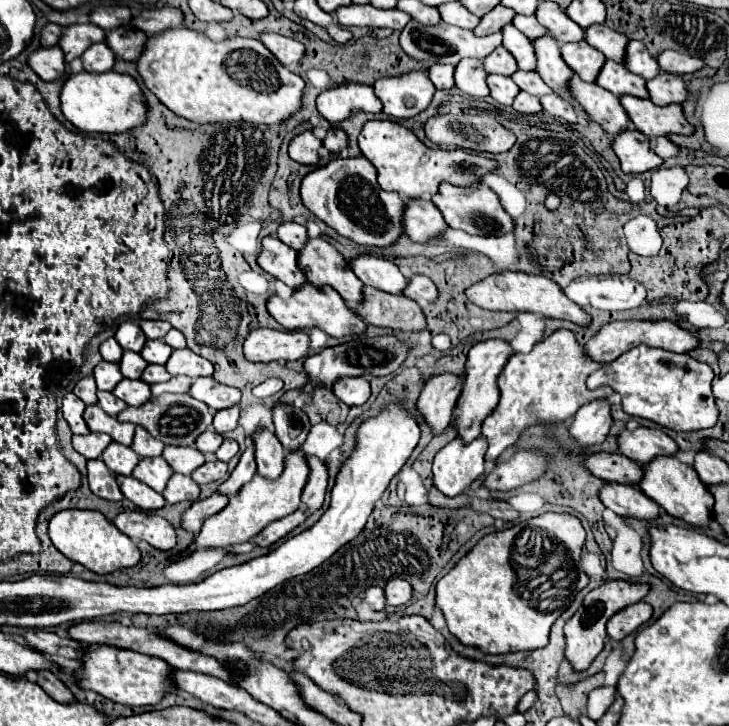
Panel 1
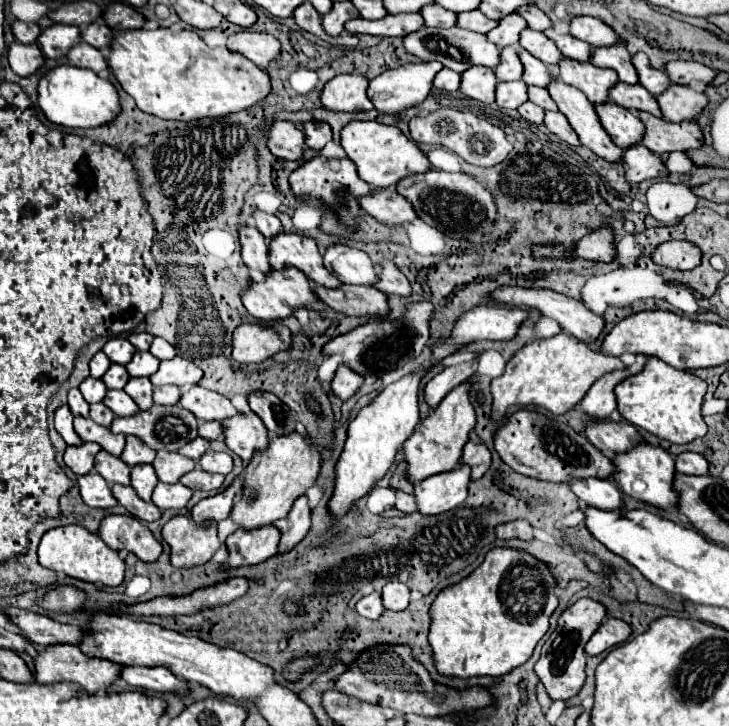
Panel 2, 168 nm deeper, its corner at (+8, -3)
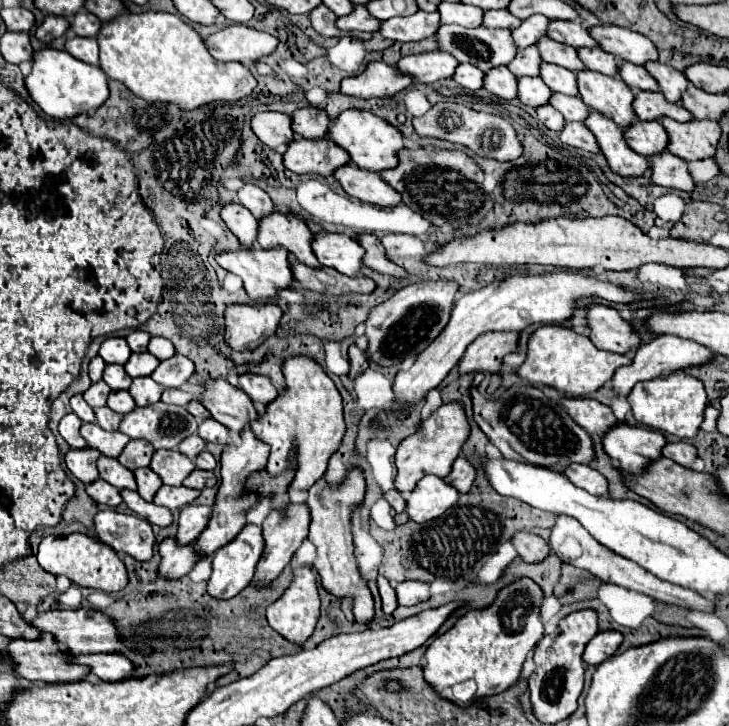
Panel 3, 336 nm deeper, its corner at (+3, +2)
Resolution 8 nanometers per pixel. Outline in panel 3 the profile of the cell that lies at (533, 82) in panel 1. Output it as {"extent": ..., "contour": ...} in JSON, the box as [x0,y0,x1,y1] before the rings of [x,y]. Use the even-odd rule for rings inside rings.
{"extent":[549,93,589,121],"contour":[[[553,93],[549,103],[561,111],[561,115],[567,119],[567,121],[583,121],[589,113],[587,105],[581,101],[579,95],[575,97],[569,97],[569,95],[563,95],[563,93]]]}

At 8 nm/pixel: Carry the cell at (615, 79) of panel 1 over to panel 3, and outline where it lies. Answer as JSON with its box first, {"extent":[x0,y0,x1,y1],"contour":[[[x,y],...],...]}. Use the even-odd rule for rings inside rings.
{"extent":[633,91,691,121],"contour":[[[639,91],[633,99],[633,111],[639,119],[659,119],[671,117],[675,121],[691,121],[691,113],[683,109],[679,103],[669,103],[659,91]]]}

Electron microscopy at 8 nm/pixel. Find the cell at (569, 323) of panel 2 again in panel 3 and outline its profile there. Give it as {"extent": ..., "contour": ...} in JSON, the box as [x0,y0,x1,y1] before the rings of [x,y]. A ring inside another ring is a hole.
{"extent":[585,305,639,353],"contour":[[[589,305],[585,307],[587,327],[591,329],[589,339],[597,349],[627,353],[639,347],[639,337],[631,325],[619,317],[619,313],[609,305]]]}

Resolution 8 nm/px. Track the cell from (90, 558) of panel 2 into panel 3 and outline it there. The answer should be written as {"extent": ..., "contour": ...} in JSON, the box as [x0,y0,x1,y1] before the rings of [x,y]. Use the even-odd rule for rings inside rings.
{"extent":[37,533,127,593],"contour":[[[83,533],[45,537],[39,545],[37,559],[45,571],[53,575],[65,575],[79,587],[91,587],[91,589],[101,589],[111,593],[111,591],[121,591],[127,585],[127,569],[123,561],[115,553],[115,549],[111,549],[97,537],[89,537]]]}

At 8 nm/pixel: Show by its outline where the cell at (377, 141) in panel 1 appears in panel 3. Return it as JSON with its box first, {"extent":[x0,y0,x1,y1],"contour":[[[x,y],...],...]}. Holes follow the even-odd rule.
{"extent":[329,109,405,173],"contour":[[[357,109],[343,111],[333,121],[329,135],[339,147],[347,149],[353,163],[357,163],[361,169],[367,169],[367,171],[373,171],[373,173],[381,173],[385,169],[397,167],[397,163],[399,163],[397,153],[405,147],[403,133],[397,127],[393,127],[385,119],[381,119],[381,117],[377,117],[369,111],[357,111]]]}

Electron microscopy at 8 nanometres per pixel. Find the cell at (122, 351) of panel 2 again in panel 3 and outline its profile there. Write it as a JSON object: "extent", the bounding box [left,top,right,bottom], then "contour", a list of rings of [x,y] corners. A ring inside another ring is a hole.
{"extent":[99,337,131,365],"contour":[[[109,337],[101,343],[101,349],[99,349],[99,355],[105,359],[105,363],[119,363],[123,365],[129,355],[131,355],[131,349],[127,345],[127,341],[123,337]]]}

